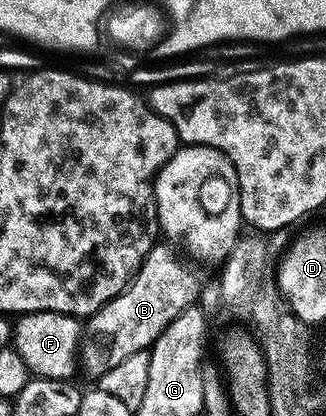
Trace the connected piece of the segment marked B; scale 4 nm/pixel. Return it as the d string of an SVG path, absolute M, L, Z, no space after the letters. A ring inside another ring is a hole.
M156 243L149 250L143 265L121 294L86 317L81 328L77 360L80 365L83 363L84 370L92 378L113 370L113 366L117 366L117 362L125 362L129 354L148 351L155 339L167 329L169 322L196 303L198 278L175 257L174 247L163 244Z

